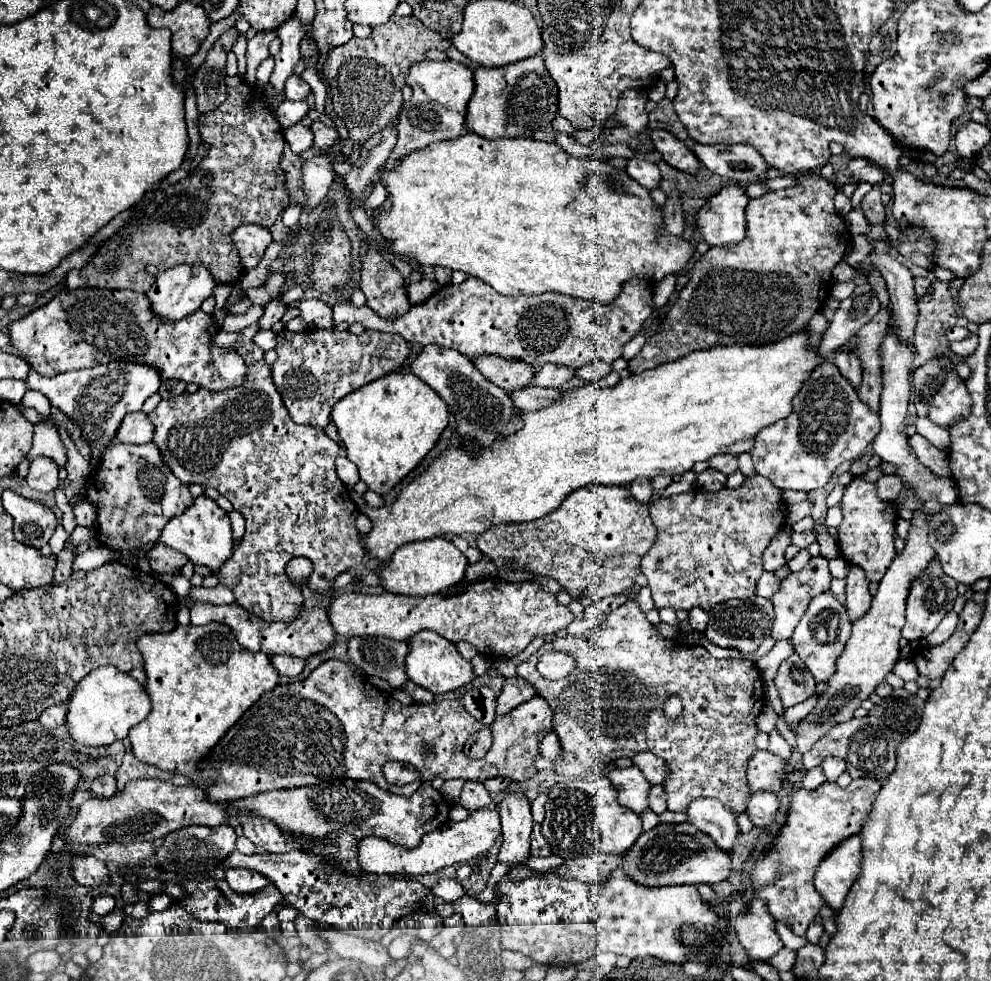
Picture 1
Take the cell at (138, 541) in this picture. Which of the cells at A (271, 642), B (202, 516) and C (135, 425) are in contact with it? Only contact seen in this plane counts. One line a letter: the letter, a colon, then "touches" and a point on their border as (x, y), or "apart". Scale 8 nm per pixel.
A: apart
B: touches (173, 517)
C: touches (133, 443)

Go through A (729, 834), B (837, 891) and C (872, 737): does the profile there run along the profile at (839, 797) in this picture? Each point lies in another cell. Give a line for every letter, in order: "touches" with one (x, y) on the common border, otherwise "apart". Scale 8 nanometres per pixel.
A: apart
B: touches (821, 862)
C: touches (869, 776)

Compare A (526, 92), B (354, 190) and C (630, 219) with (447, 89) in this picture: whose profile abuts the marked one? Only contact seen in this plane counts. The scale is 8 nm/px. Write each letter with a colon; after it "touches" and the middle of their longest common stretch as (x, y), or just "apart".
A: touches (469, 100)
B: touches (391, 150)
C: touches (422, 148)

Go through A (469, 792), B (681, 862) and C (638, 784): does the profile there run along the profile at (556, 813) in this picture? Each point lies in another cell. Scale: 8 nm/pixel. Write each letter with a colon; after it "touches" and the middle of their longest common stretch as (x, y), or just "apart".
A: apart
B: touches (634, 843)
C: touches (617, 798)

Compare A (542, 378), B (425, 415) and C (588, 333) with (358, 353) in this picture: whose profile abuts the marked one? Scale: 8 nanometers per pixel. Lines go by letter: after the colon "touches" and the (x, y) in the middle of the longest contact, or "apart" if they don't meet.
A: apart
B: touches (360, 387)
C: touches (389, 332)

